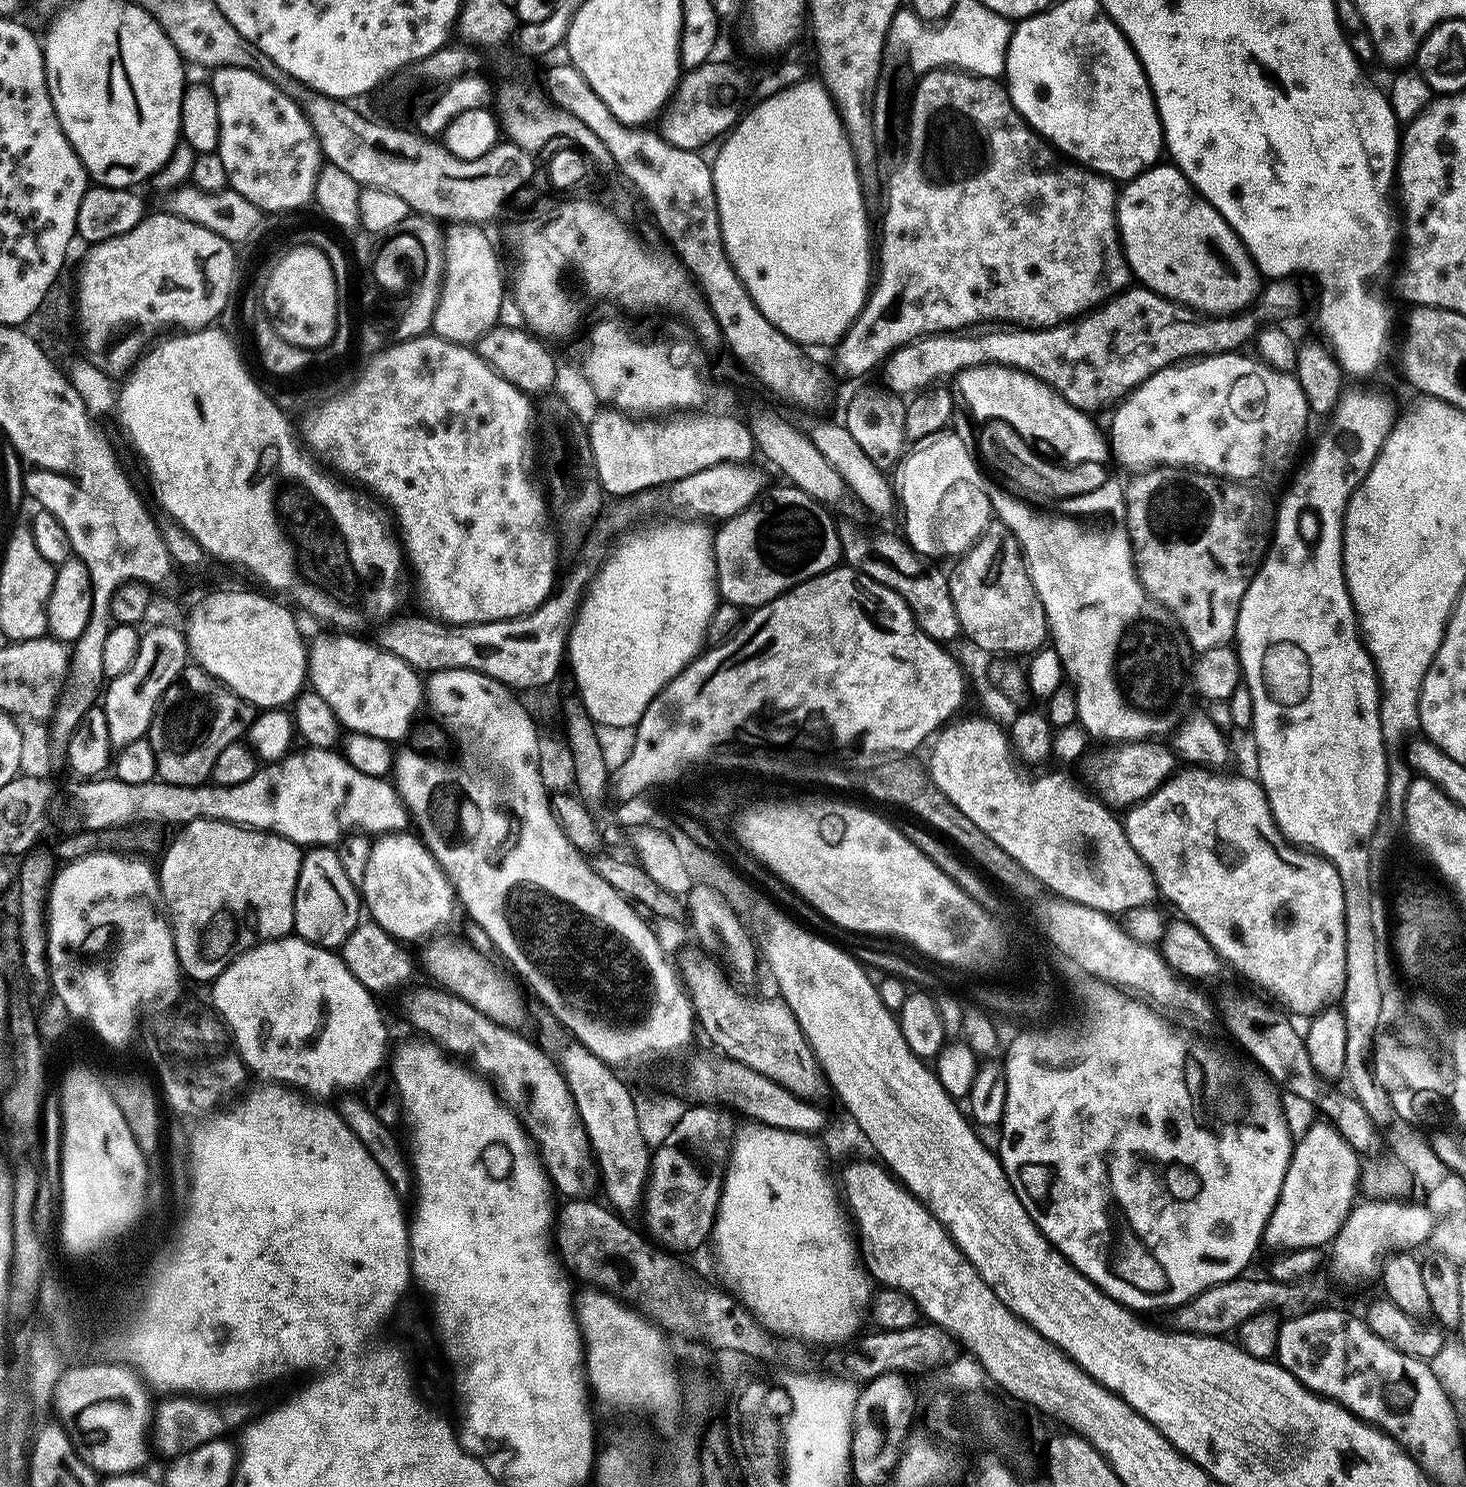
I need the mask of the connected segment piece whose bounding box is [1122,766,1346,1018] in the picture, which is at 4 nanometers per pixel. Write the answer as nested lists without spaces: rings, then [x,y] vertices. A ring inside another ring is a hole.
[[[1184,766],[1173,771],[1153,796],[1149,796],[1142,804],[1127,809],[1123,817],[1124,833],[1128,835],[1130,846],[1146,862],[1156,880],[1156,887],[1161,897],[1165,896],[1179,915],[1193,924],[1206,938],[1225,965],[1233,964],[1248,980],[1253,980],[1260,988],[1273,992],[1286,1007],[1300,1016],[1311,1018],[1323,1013],[1327,1004],[1332,1004],[1344,995],[1346,982],[1346,922],[1344,921],[1344,887],[1338,870],[1331,862],[1312,850],[1301,850],[1291,843],[1281,832],[1272,816],[1272,808],[1268,804],[1268,796],[1255,779],[1244,774],[1223,776],[1223,771],[1213,770],[1207,766]]]

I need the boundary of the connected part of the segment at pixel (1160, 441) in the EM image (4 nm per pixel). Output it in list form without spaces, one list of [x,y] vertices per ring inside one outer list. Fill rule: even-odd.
[[[1243,351],[1223,352],[1217,356],[1205,356],[1193,359],[1183,366],[1164,368],[1155,372],[1146,382],[1142,382],[1123,400],[1115,405],[1116,413],[1112,416],[1112,440],[1110,436],[1110,452],[1120,464],[1134,466],[1133,468],[1148,468],[1151,466],[1195,466],[1212,474],[1221,474],[1241,482],[1255,481],[1255,476],[1264,476],[1267,472],[1280,472],[1283,468],[1293,467],[1292,459],[1300,452],[1300,443],[1304,440],[1304,431],[1308,428],[1310,409],[1306,402],[1306,394],[1302,394],[1302,386],[1291,372],[1274,370],[1255,355],[1243,356]]]

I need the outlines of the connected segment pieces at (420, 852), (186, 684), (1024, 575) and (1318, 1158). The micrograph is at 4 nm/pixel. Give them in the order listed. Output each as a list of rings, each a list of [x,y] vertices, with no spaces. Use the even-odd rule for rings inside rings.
[[[407,831],[389,832],[373,839],[370,862],[366,862],[362,885],[362,904],[367,915],[375,920],[378,926],[382,926],[382,930],[386,930],[401,942],[420,939],[423,941],[439,933],[443,929],[440,927],[452,916],[452,904],[454,908],[454,889],[448,881],[448,875],[440,869],[440,864],[433,858],[419,835],[408,835]]]
[[[186,666],[180,671],[180,676],[173,684],[164,691],[164,696],[160,699],[160,704],[156,707],[156,713],[152,719],[152,725],[148,727],[146,739],[152,743],[154,758],[156,759],[156,775],[161,780],[174,786],[198,786],[209,783],[212,771],[210,766],[218,762],[218,754],[222,750],[218,748],[204,748],[202,752],[196,752],[196,744],[210,740],[210,732],[214,730],[214,706],[210,702],[210,694],[196,692],[196,666]]]
[[[989,523],[988,529],[963,556],[959,557],[957,564],[960,565],[953,570],[952,581],[947,581],[946,584],[948,595],[952,597],[954,619],[959,631],[965,632],[982,651],[998,652],[994,654],[1010,654],[1006,652],[1032,654],[1049,639],[1048,619],[1032,585],[1024,553],[1020,550],[1015,534],[1005,524]]]
[[[1321,1123],[1310,1125],[1304,1137],[1295,1141],[1280,1197],[1264,1227],[1262,1240],[1265,1245],[1285,1244],[1288,1250],[1320,1248],[1335,1239],[1353,1208],[1361,1159],[1332,1124]]]

